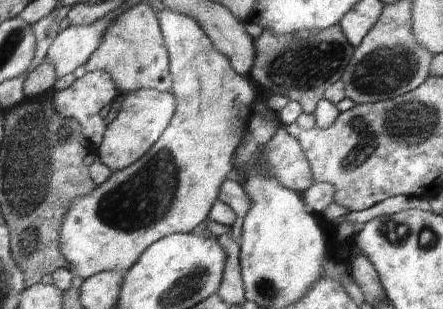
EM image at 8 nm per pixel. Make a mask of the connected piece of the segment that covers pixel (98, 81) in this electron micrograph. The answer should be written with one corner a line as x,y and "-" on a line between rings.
89,71
80,78
76,78
72,87
64,91
56,92
52,97
52,105
56,113
64,119
75,119
80,122
82,133
94,141
96,149
101,144
105,129
107,127
105,120
100,116
100,109
112,103
120,95
117,90
116,82
106,71

